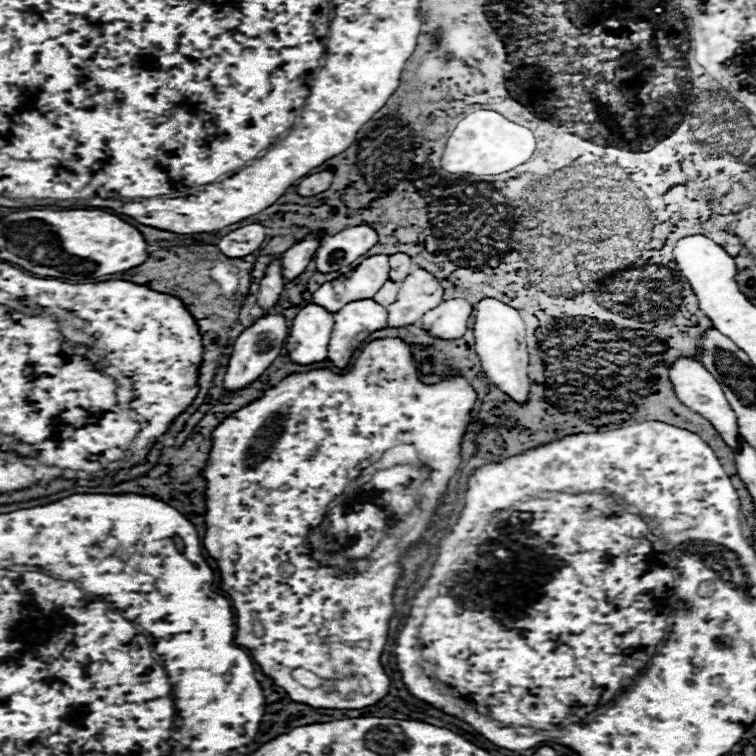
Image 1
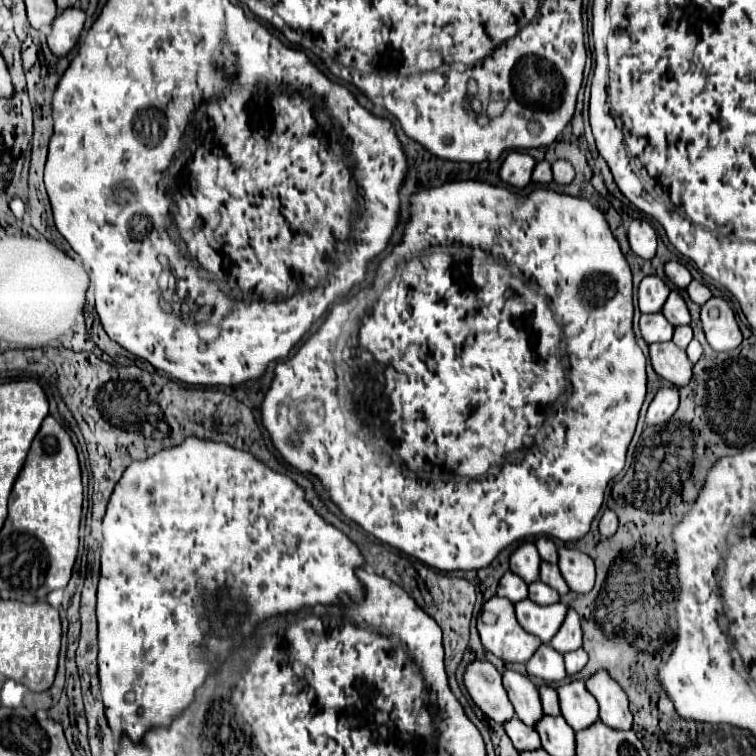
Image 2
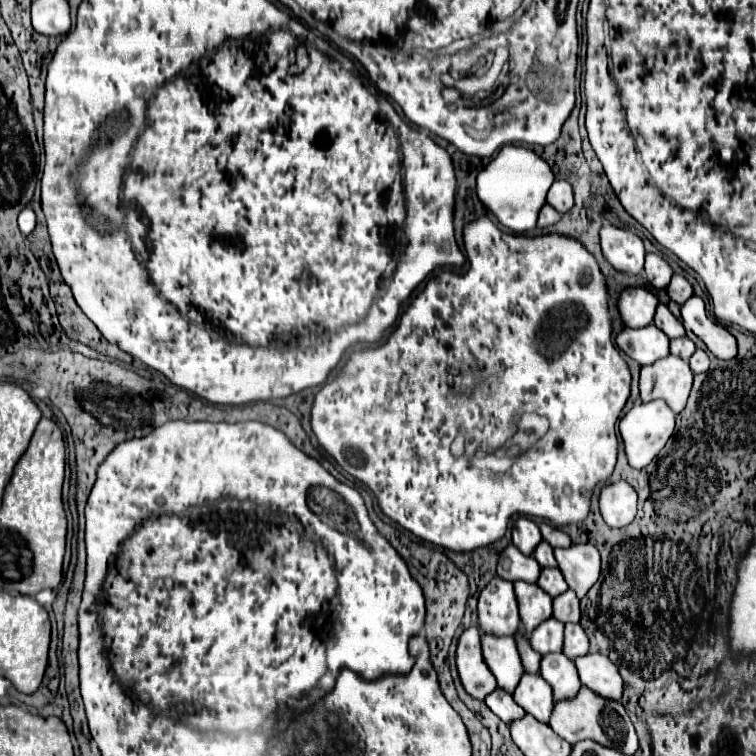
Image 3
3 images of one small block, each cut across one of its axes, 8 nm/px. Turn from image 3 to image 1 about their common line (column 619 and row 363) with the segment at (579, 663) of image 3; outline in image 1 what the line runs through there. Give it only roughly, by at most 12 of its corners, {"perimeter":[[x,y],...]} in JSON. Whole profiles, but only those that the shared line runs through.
{"perimeter":[[694,358],[668,368],[674,394],[736,448],[736,414]]}

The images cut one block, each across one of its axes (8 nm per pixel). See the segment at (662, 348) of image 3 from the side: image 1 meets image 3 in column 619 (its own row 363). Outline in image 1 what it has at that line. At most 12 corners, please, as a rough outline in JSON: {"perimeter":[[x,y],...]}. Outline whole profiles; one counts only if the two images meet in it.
{"perimeter":[[372,298],[334,314],[328,358],[346,368],[388,310]]}

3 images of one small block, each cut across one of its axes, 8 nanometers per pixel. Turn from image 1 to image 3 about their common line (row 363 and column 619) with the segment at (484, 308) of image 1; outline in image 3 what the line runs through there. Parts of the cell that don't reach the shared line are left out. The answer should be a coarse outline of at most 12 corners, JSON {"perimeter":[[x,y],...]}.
{"perimeter":[[624,480],[604,484],[598,502],[604,522],[628,526],[636,490]]}

